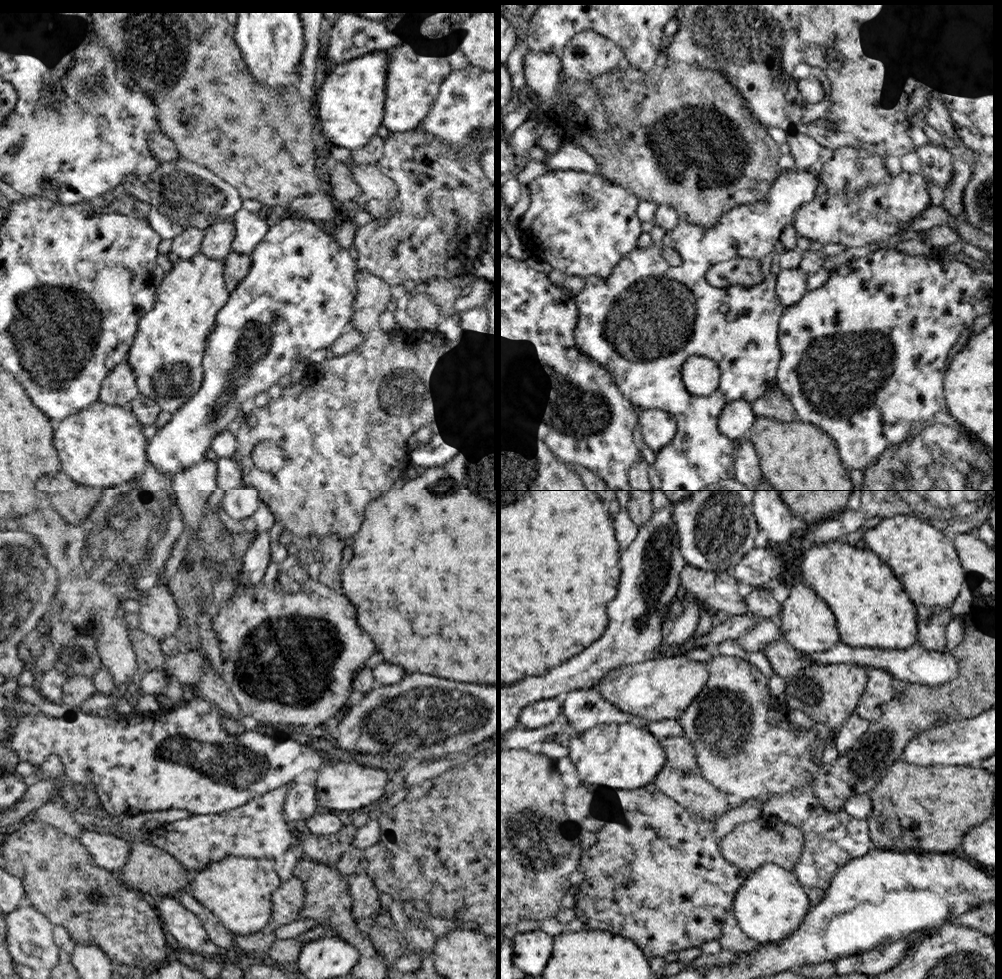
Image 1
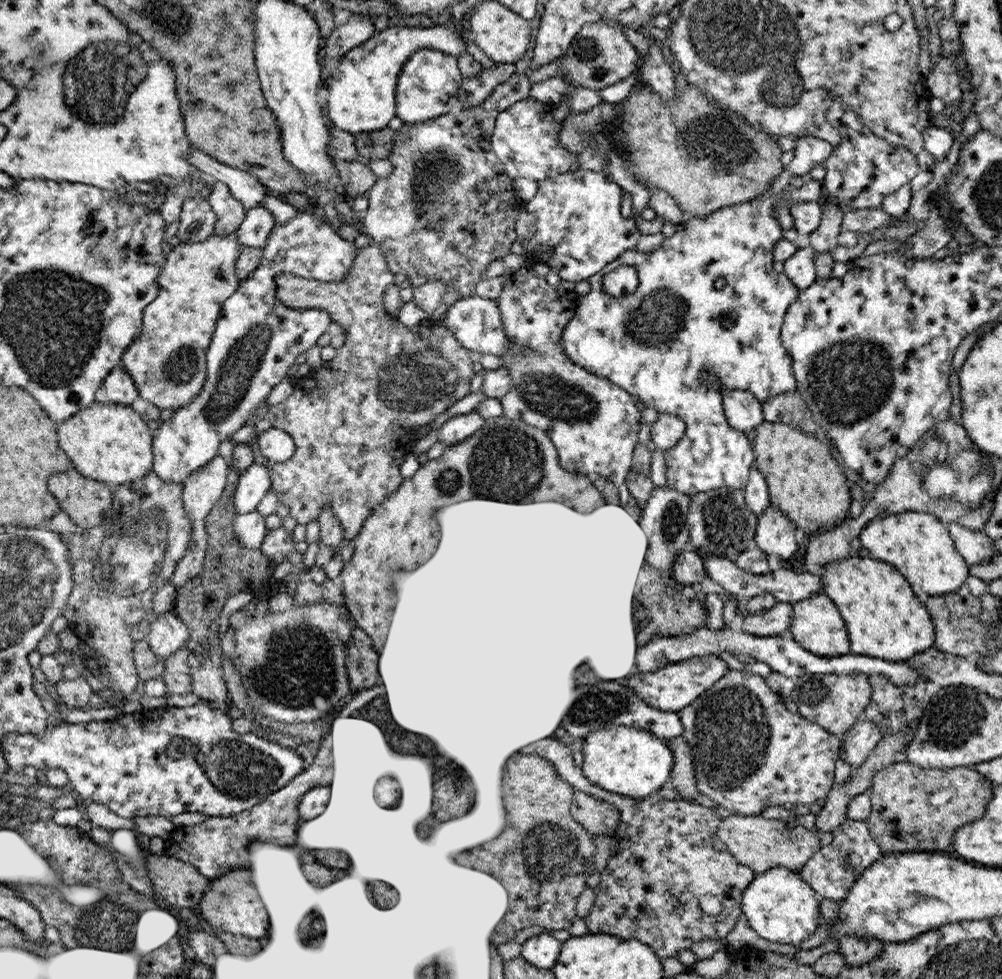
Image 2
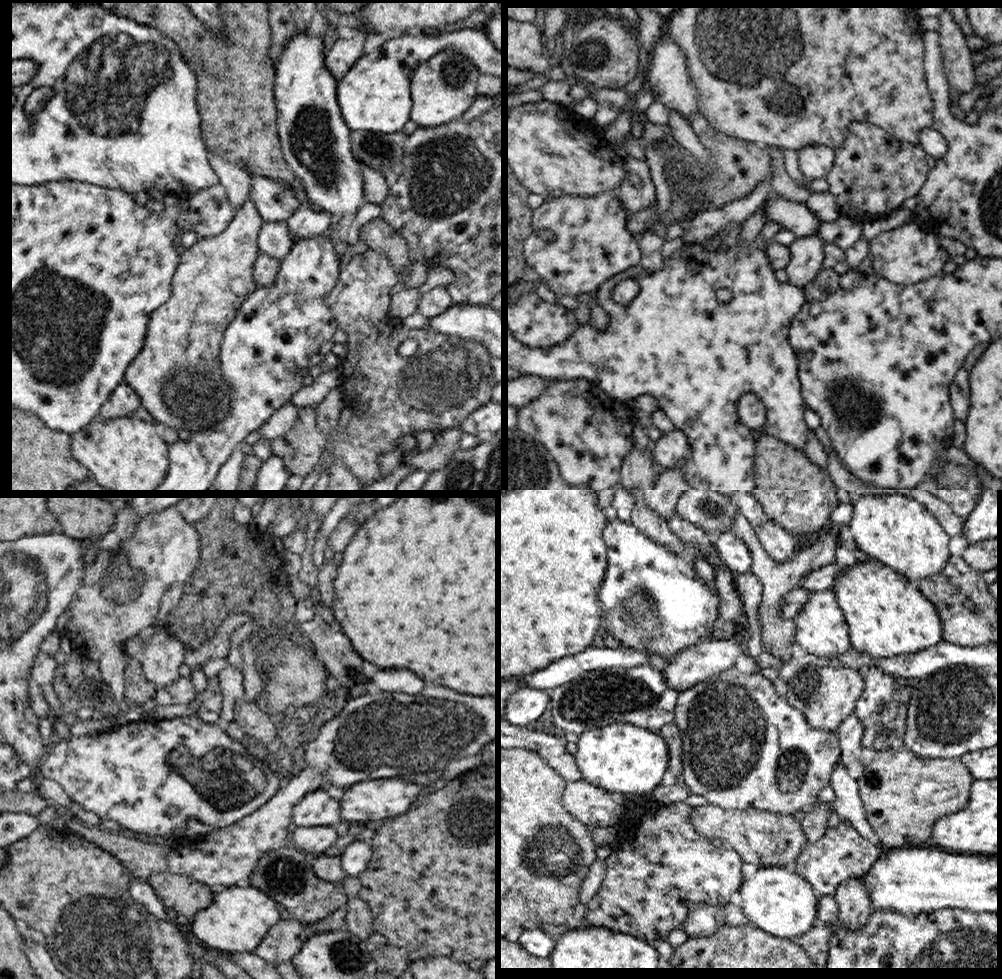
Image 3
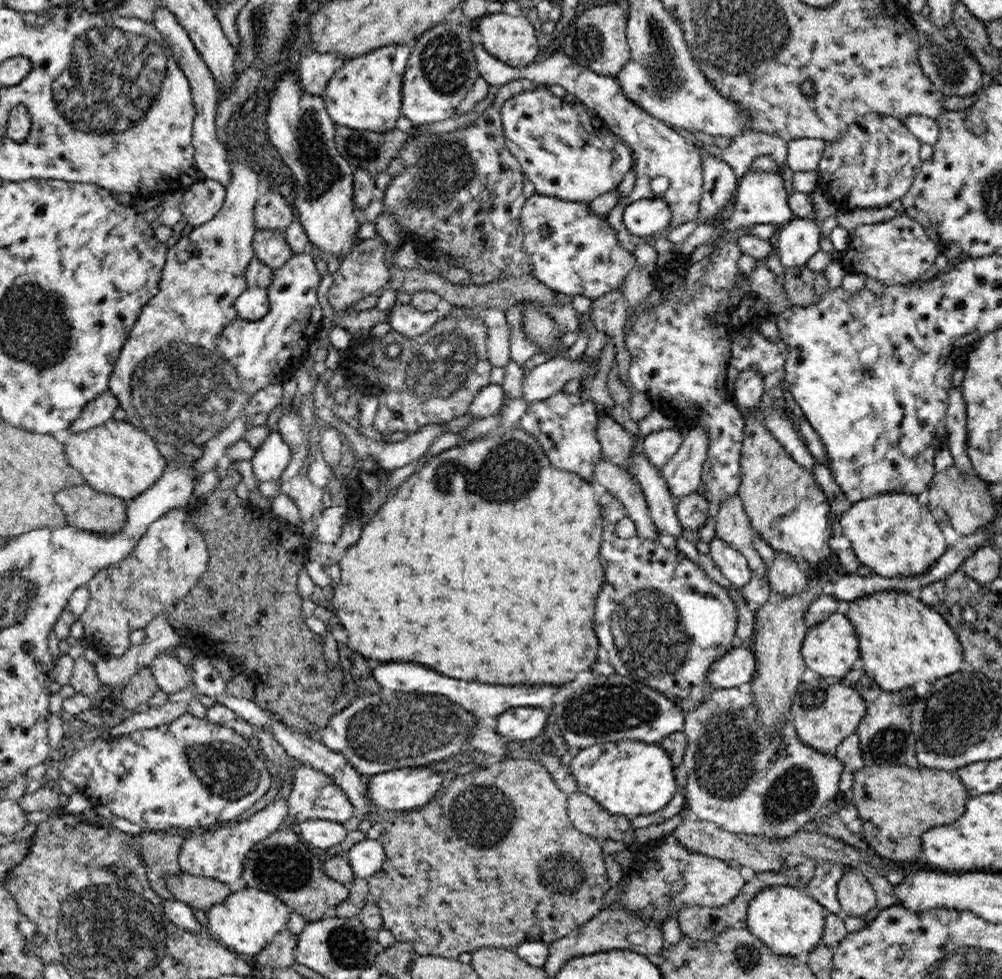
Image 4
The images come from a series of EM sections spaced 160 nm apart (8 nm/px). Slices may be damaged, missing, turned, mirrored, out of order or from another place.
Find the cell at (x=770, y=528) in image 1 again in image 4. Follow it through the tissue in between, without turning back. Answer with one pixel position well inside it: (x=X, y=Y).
(x=787, y=577)

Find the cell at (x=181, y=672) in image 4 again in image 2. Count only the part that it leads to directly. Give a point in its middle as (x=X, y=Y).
(x=168, y=634)

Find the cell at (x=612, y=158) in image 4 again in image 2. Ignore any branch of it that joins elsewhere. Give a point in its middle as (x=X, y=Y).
(x=527, y=138)

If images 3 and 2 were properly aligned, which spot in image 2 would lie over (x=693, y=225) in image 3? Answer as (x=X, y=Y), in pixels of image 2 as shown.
(x=686, y=218)

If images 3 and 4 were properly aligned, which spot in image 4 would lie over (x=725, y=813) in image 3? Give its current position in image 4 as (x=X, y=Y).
(x=730, y=825)

